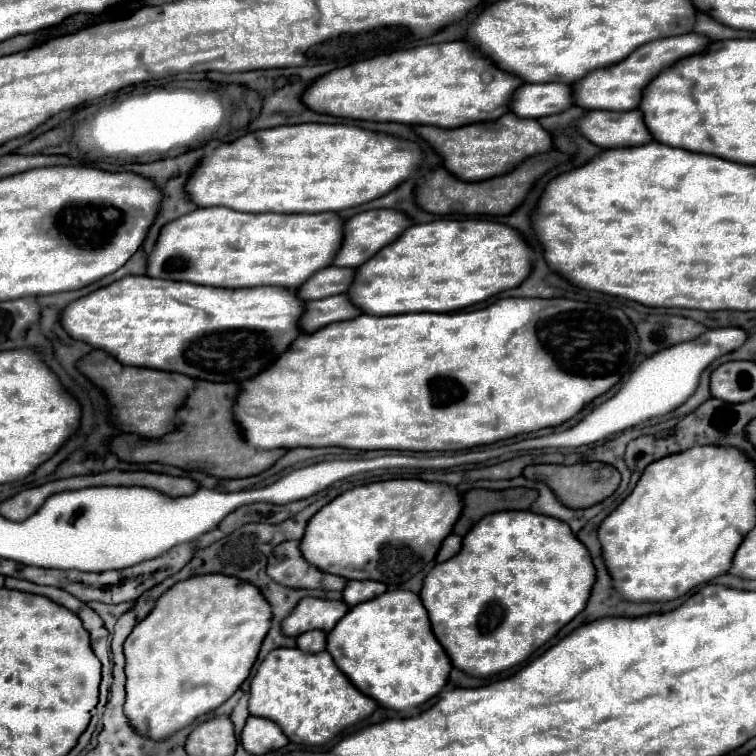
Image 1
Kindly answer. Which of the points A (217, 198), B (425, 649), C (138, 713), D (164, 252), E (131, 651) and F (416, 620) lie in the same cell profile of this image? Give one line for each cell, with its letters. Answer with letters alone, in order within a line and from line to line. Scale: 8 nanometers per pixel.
A
B F
C E
D

